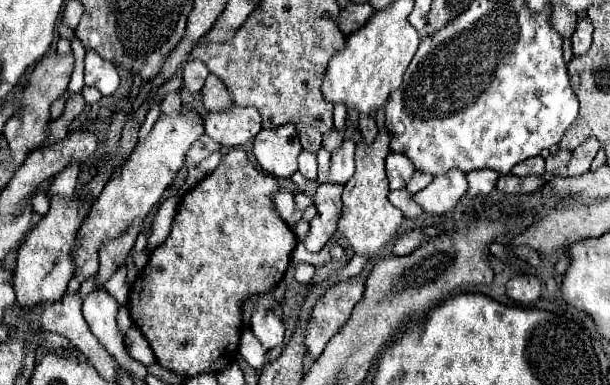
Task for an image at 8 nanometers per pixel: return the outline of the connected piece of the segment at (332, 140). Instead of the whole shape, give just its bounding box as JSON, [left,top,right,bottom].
[323,129,343,153]

